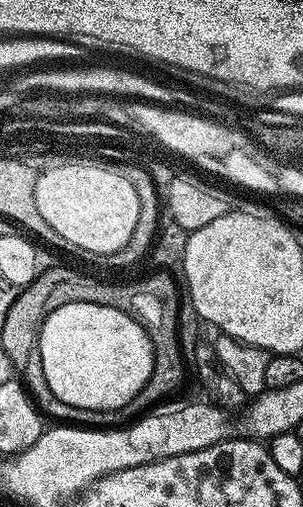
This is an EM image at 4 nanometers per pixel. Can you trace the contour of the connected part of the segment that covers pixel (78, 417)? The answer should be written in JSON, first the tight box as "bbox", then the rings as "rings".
{"bbox":[22,280,185,429],"rings":[[[152,280],[152,284],[142,284],[140,282],[140,296],[132,296],[132,304],[136,304],[136,319],[143,325],[147,320],[152,320],[152,326],[148,329],[148,336],[152,339],[154,366],[148,379],[148,385],[126,407],[119,409],[115,415],[91,412],[85,408],[77,408],[72,412],[75,407],[69,404],[64,408],[66,402],[62,398],[52,400],[52,386],[44,384],[44,378],[40,375],[35,363],[28,363],[28,369],[22,372],[22,380],[32,399],[36,401],[41,413],[45,413],[46,409],[52,408],[52,413],[56,412],[55,416],[52,417],[53,421],[81,428],[110,429],[117,427],[117,425],[127,425],[129,422],[145,415],[149,410],[155,409],[161,402],[167,401],[170,388],[174,389],[174,386],[178,386],[183,389],[185,387],[184,352],[180,349],[180,301],[182,300],[182,292],[180,288],[172,292],[172,287],[177,284],[168,284],[168,280]]]}

